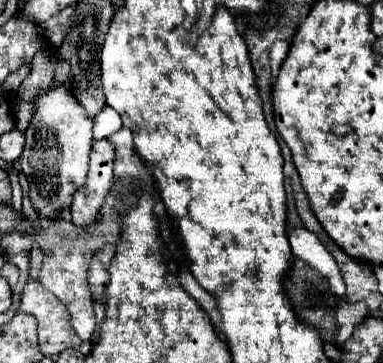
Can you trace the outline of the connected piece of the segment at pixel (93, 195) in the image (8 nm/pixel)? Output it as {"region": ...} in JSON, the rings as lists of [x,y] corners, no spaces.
{"region":[[[106,140],[94,142],[92,154],[90,154],[88,182],[84,188],[80,188],[76,192],[76,198],[72,204],[70,220],[74,226],[88,228],[98,222],[98,214],[100,214],[102,204],[114,182],[112,158],[114,158],[114,150],[112,150],[112,146],[108,146]]]}

